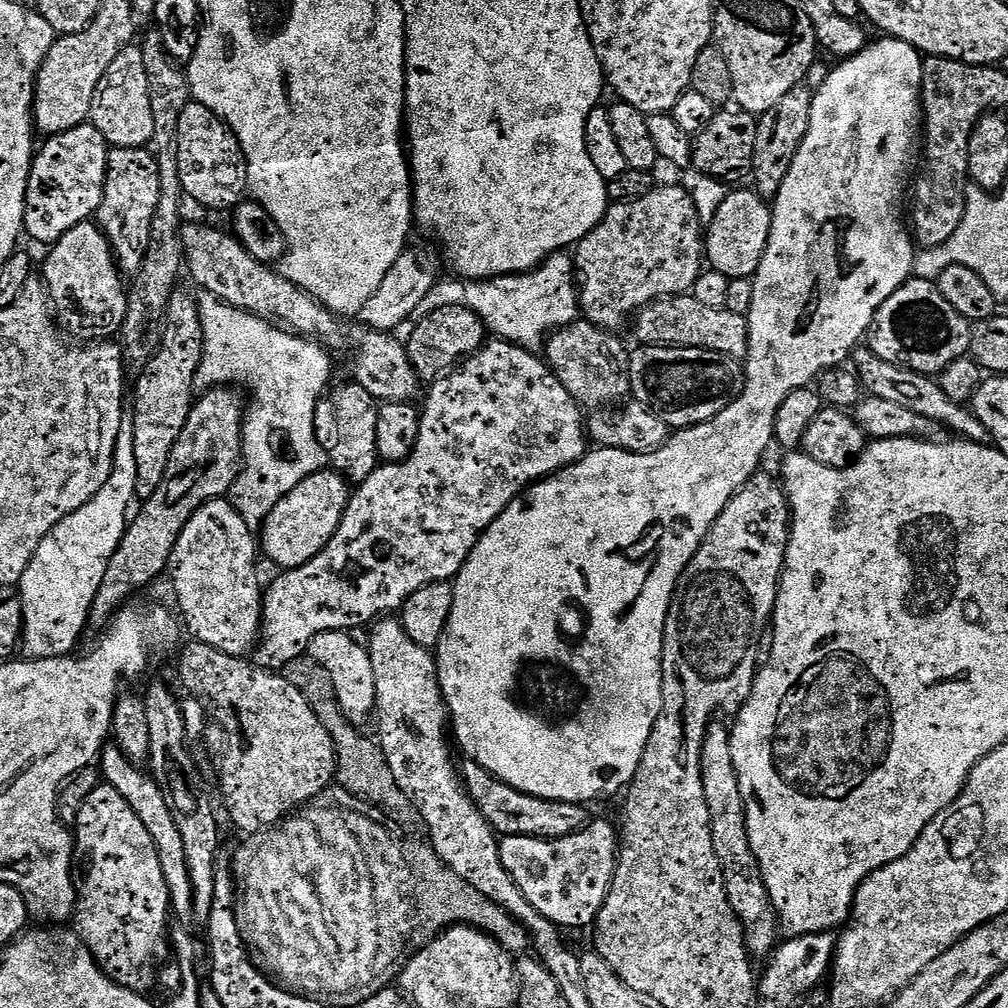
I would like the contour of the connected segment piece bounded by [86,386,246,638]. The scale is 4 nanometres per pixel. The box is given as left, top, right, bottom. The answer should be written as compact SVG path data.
M235 387L210 388L203 393L204 397L197 399L190 410L190 418L186 418L186 426L182 426L182 434L178 434L178 442L174 442L174 450L170 450L170 462L166 466L166 478L150 498L139 506L140 513L133 515L124 531L118 550L114 550L114 558L108 560L106 578L102 578L102 586L98 586L98 594L92 603L88 615L87 635L99 638L104 635L113 616L133 599L135 592L148 588L160 575L168 572L170 554L174 554L174 546L178 546L178 538L190 522L190 518L206 502L227 497L230 486L240 476L244 466L244 414L245 401L240 401L241 393Z

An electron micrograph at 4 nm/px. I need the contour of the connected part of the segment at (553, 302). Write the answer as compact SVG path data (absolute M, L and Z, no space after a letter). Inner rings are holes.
M566 252L549 256L540 267L529 272L494 276L488 280L451 279L437 281L411 314L411 323L421 321L445 306L465 305L482 318L485 329L493 337L536 352L551 332L565 328L580 316L575 261Z

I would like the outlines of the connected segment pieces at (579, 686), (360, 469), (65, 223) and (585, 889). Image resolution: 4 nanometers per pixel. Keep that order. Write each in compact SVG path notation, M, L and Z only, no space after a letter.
M873 39L857 56L847 57L837 63L840 65L825 78L824 85L815 89L810 110L810 130L794 158L794 166L790 166L790 174L786 174L786 182L782 182L782 190L778 190L771 205L770 238L762 254L762 262L755 276L751 277L754 302L750 302L747 314L748 359L744 393L714 419L692 428L673 431L667 442L650 454L597 447L592 450L596 452L589 451L568 468L533 484L518 498L514 498L514 502L510 502L510 506L506 506L506 510L502 510L497 520L480 535L470 558L466 558L462 570L454 577L454 606L450 610L450 622L434 649L440 689L444 703L448 706L450 728L454 736L456 732L456 740L467 759L475 760L490 774L526 794L588 806L591 800L600 800L615 792L623 793L631 784L640 769L642 754L646 750L646 742L650 742L654 722L658 722L658 714L662 710L664 627L680 575L694 554L698 554L708 532L716 525L716 519L722 510L726 510L736 491L751 476L761 471L760 463L768 447L774 444L774 422L778 406L790 398L795 388L809 387L823 372L841 367L867 337L882 302L886 302L886 298L890 298L890 294L894 294L894 290L901 288L913 275L918 248L909 225L900 221L906 216L906 212L900 209L900 203L904 200L904 191L910 188L908 175L916 164L916 151L922 148L920 87L924 56L914 46L910 46L910 42L879 39Z
M347 382L341 388L333 387L320 397L316 404L316 437L327 451L328 464L345 480L358 485L381 463L378 454L378 410L380 404L374 394L368 393L355 382Z
M89 122L57 136L47 137L32 161L24 203L24 232L43 246L51 246L74 226L91 221L104 197L110 145Z
M593 819L581 832L570 834L561 840L539 840L525 836L505 836L500 840L501 860L510 870L510 878L526 894L526 902L538 910L550 922L560 925L561 929L584 928L595 925L596 915L608 897L612 880L616 877L616 858L618 855L618 828L604 820Z

